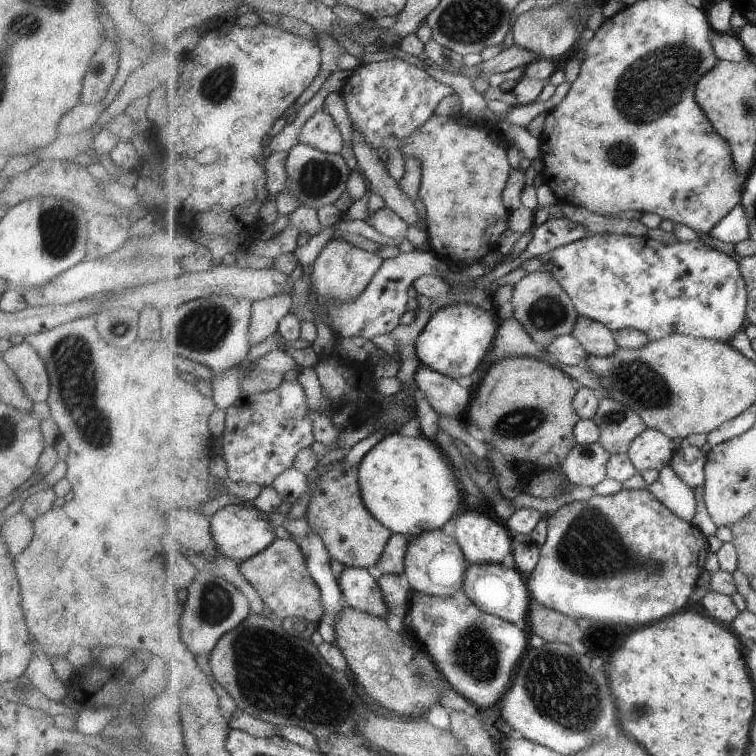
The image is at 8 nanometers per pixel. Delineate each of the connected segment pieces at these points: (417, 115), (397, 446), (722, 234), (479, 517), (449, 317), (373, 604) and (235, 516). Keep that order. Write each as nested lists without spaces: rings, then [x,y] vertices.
[[[402,59],[363,63],[344,80],[340,91],[349,120],[355,122],[365,142],[376,152],[400,152],[403,144],[435,114],[439,102],[455,94],[453,86],[447,86],[431,76],[427,69],[417,68]]]
[[[399,432],[387,434],[359,462],[363,502],[371,514],[394,533],[415,537],[431,530],[443,529],[449,520],[457,516],[457,510],[461,506],[461,490],[447,457],[439,444],[422,434],[417,438]]]
[[[739,203],[731,212],[721,221],[714,230],[711,230],[709,237],[716,238],[723,242],[737,244],[741,240],[750,238],[751,227],[749,216],[745,206]]]
[[[461,512],[454,523],[455,536],[457,542],[462,546],[463,552],[471,564],[481,563],[499,563],[504,564],[503,560],[513,552],[513,540],[505,524],[501,526],[501,520],[497,522],[495,518],[487,514],[477,514],[477,512]]]
[[[473,302],[449,304],[433,314],[425,330],[417,340],[417,356],[421,363],[437,372],[460,381],[468,382],[476,376],[487,354],[493,350],[495,338],[500,327],[494,308],[487,310]]]
[[[347,566],[338,579],[349,606],[379,617],[389,614],[389,606],[374,570]]]
[[[246,501],[239,505],[227,505],[219,509],[211,516],[211,532],[213,540],[217,544],[219,554],[232,558],[238,564],[263,552],[275,542],[276,535],[273,533],[273,524],[265,519],[265,512],[255,508],[253,502]]]

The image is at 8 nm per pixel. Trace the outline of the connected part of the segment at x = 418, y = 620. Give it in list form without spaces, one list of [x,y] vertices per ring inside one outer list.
[[[464,590],[451,596],[435,596],[414,592],[411,608],[405,620],[405,626],[412,628],[418,644],[434,658],[435,664],[444,674],[447,684],[472,704],[489,708],[499,704],[513,686],[518,665],[529,647],[529,637],[523,632],[520,623],[509,622],[478,607]]]

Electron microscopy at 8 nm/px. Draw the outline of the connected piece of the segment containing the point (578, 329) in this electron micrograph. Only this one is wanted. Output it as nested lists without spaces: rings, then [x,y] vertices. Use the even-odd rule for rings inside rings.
[[[579,316],[573,334],[579,339],[579,342],[583,343],[583,348],[590,355],[609,358],[620,348],[615,340],[614,331],[607,328],[605,324],[585,318],[585,316]]]

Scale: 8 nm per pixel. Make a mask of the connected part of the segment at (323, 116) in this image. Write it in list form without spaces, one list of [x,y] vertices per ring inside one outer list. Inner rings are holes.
[[[322,108],[317,109],[317,112],[305,122],[299,140],[317,150],[331,154],[341,152],[345,146],[343,134],[335,118]]]

